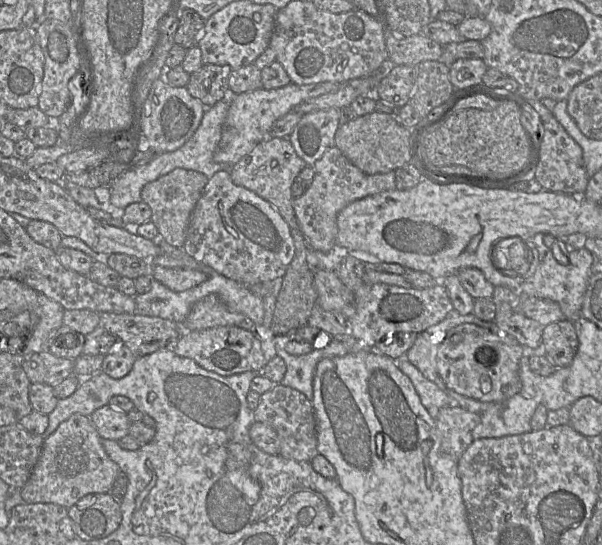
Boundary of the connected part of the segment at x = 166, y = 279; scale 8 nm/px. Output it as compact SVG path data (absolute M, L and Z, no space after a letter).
M161 265L152 266L151 276L174 292L186 291L208 278L204 272L197 269L172 268Z

